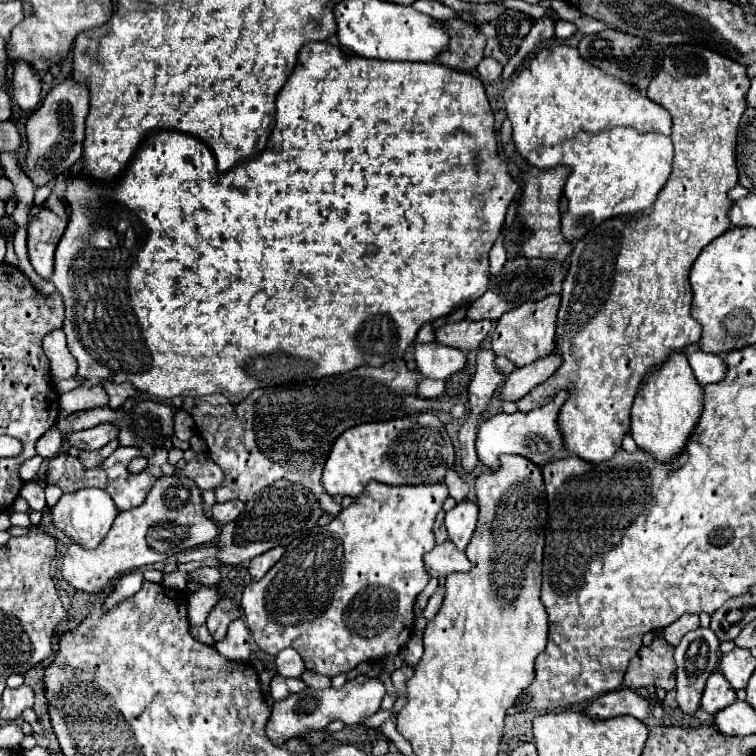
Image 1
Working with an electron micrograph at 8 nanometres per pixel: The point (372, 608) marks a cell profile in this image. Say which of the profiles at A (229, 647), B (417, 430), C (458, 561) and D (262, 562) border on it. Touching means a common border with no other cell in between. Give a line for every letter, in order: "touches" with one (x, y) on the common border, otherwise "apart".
A: touches (248, 629)
B: touches (396, 485)
C: touches (424, 562)
D: touches (271, 567)

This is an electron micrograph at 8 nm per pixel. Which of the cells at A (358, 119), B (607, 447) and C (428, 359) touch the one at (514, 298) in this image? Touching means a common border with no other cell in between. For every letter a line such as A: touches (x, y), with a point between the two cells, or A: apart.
A: touches (483, 292)
B: touches (563, 278)
C: apart

